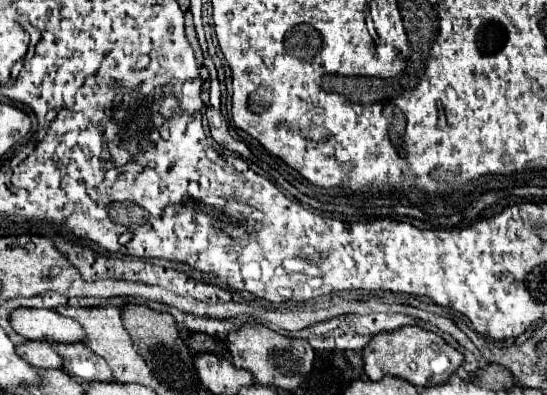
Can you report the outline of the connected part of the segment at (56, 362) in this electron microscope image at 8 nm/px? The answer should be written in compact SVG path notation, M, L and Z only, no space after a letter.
M27 341L17 347L17 353L35 369L61 369L63 359L59 353L53 349L53 345L45 341Z

